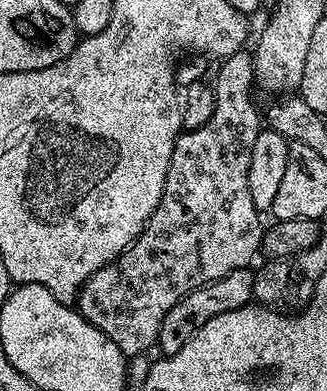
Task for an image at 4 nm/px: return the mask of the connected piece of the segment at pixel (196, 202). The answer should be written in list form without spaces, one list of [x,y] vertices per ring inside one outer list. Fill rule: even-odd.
[[[240,51],[222,58],[220,65],[223,66],[213,80],[213,115],[209,115],[209,123],[179,134],[157,211],[153,211],[139,238],[117,260],[94,273],[77,298],[79,314],[93,323],[97,331],[109,335],[109,339],[113,339],[129,359],[147,353],[150,345],[152,348],[158,342],[161,323],[178,301],[197,291],[197,287],[205,287],[229,275],[229,271],[248,268],[263,243],[265,225],[259,222],[261,211],[253,203],[253,195],[249,195],[247,162],[247,152],[261,132],[261,113],[251,102],[251,85],[253,89],[255,81],[253,57],[250,52]]]

